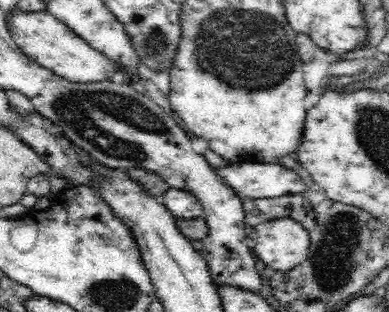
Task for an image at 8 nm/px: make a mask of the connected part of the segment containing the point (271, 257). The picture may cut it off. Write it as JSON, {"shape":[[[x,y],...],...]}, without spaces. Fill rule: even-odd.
{"shape":[[[275,218],[251,231],[256,238],[254,253],[269,270],[290,270],[306,260],[311,241],[308,230],[290,218]]]}

